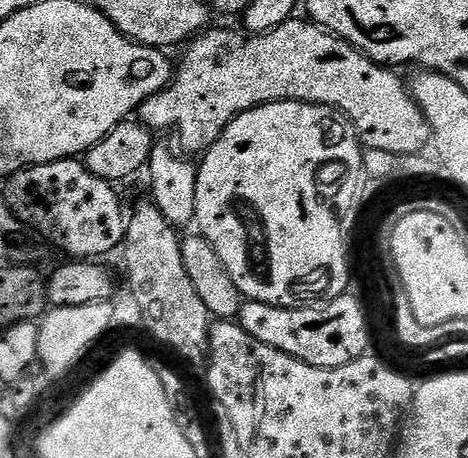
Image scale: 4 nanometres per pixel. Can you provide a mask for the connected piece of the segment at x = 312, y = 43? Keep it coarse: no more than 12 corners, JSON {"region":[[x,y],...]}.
{"region":[[310,20],[214,28],[139,107],[205,152],[247,110],[332,106],[366,149],[431,125],[394,69]]}

